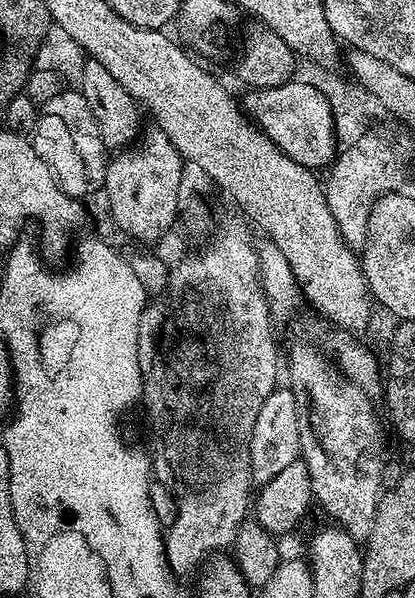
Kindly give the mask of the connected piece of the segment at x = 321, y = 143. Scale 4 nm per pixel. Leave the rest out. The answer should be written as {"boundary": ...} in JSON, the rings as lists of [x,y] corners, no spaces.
{"boundary":[[[299,80],[286,81],[281,87],[251,89],[241,97],[241,104],[255,126],[269,135],[289,159],[301,163],[306,169],[319,171],[322,165],[323,168],[330,166],[337,152],[335,112],[319,85]]]}

